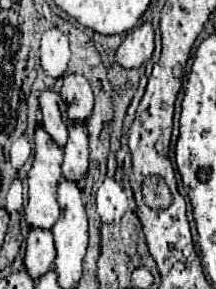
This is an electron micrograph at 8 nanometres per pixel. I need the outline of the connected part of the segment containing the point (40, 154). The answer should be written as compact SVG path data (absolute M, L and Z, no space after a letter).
M36 126L36 130L34 130L34 164L28 174L30 190L28 190L28 204L24 210L24 216L30 226L52 228L60 216L60 206L56 200L58 180L62 176L60 164L62 164L62 148L50 138L50 134L42 126Z

